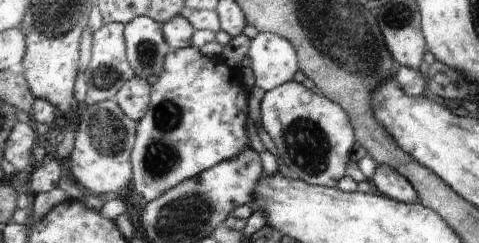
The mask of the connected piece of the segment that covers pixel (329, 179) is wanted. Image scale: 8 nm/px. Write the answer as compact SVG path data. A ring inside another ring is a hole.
M291 81L265 92L260 104L262 127L270 135L268 142L291 173L291 178L308 184L336 186L345 178L346 164L354 146L354 132L347 111L335 101L312 92L302 83Z

